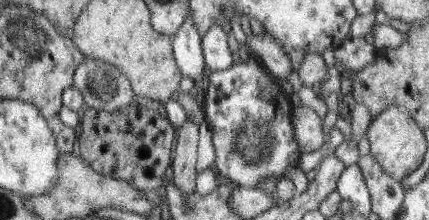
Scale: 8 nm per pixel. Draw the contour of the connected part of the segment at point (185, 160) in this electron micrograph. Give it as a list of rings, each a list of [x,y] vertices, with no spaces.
[[[187,119],[176,124],[176,130],[177,145],[175,145],[175,157],[170,168],[177,187],[185,196],[190,196],[195,191],[196,185],[199,126]]]

